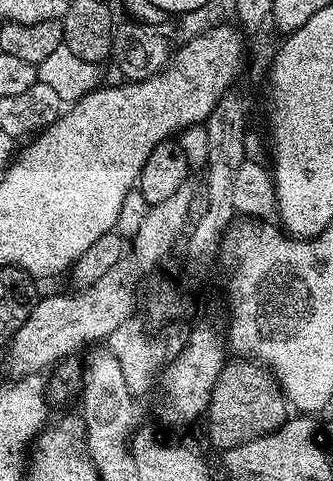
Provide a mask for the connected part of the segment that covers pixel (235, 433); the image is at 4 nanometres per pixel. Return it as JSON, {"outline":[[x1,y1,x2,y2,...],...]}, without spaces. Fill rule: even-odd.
{"outline":[[236,357,225,363,206,412,208,439,214,446,227,449,254,441,277,431,289,418,290,404,276,376,265,364,247,357]]}

